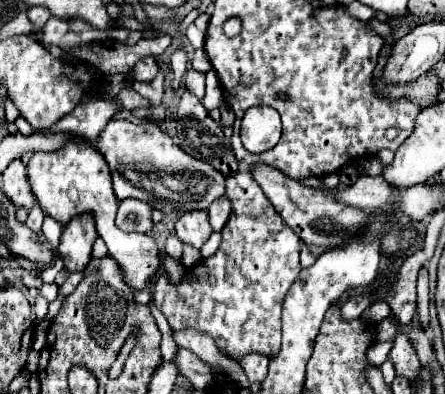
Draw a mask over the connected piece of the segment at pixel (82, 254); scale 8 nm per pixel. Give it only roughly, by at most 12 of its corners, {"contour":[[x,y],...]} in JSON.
{"contour":[[88,213],[64,227],[58,255],[70,273],[84,271],[96,237]]}

